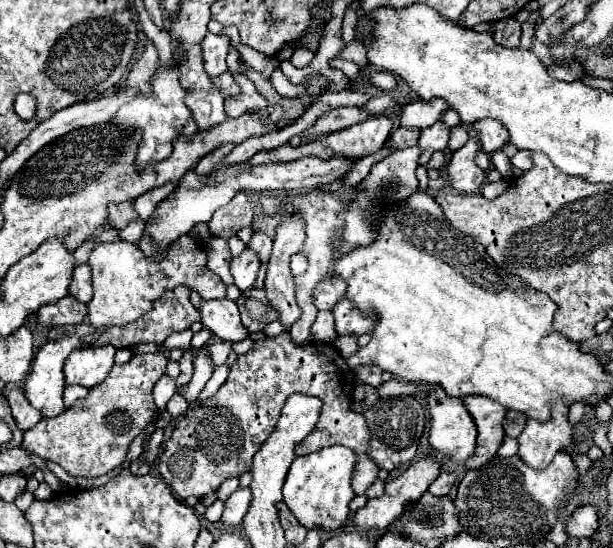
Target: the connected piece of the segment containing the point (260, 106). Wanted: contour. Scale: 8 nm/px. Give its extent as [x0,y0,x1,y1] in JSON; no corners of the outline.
[225,75,267,117]

